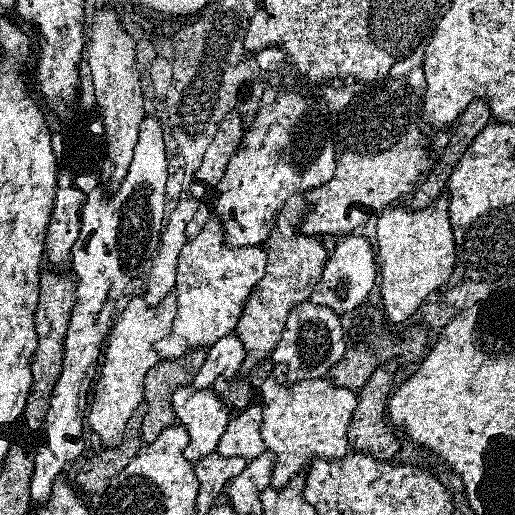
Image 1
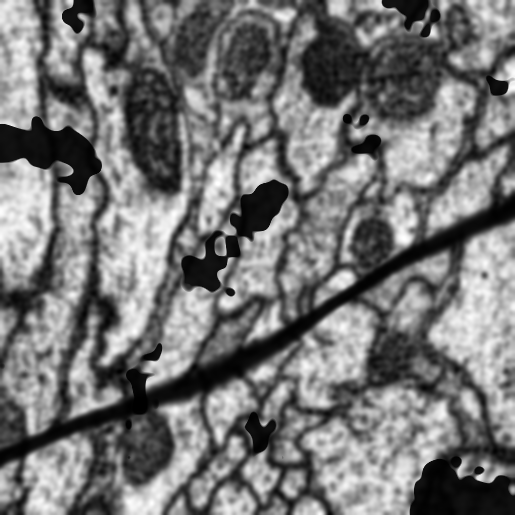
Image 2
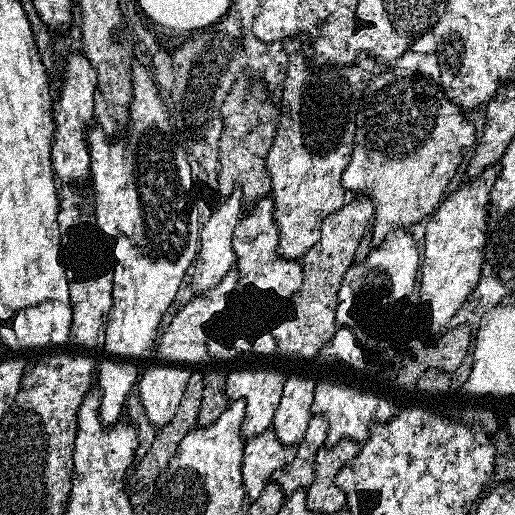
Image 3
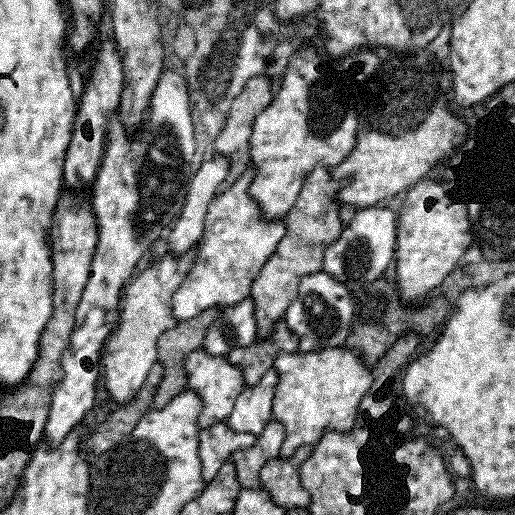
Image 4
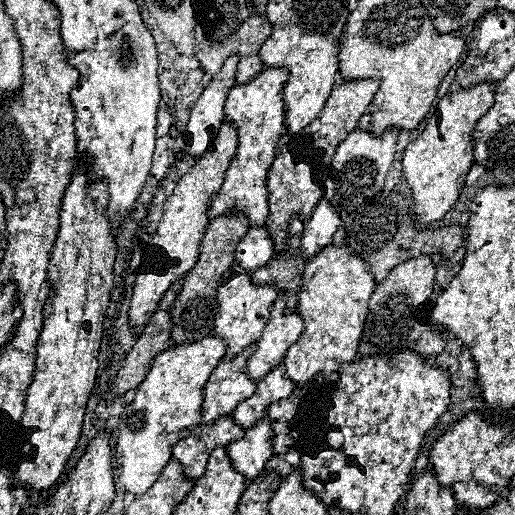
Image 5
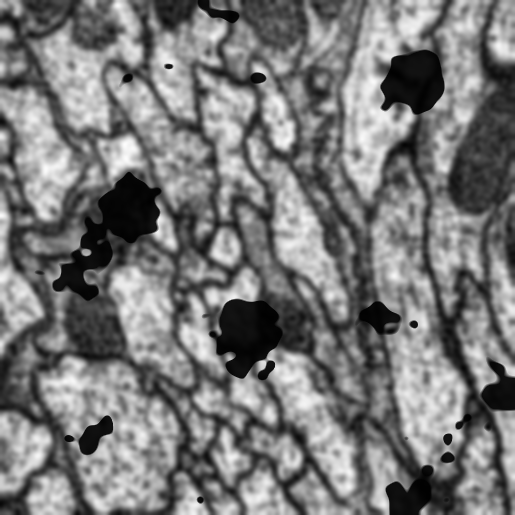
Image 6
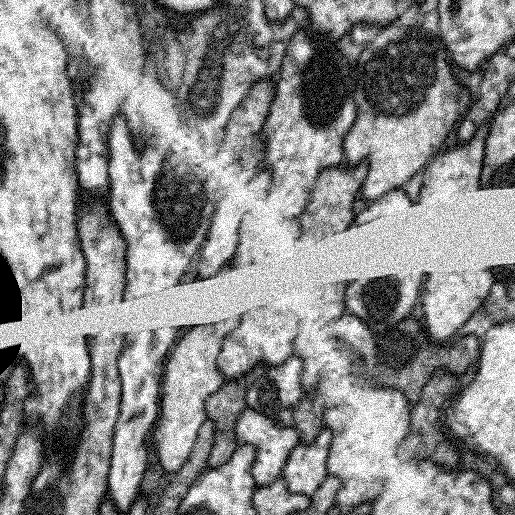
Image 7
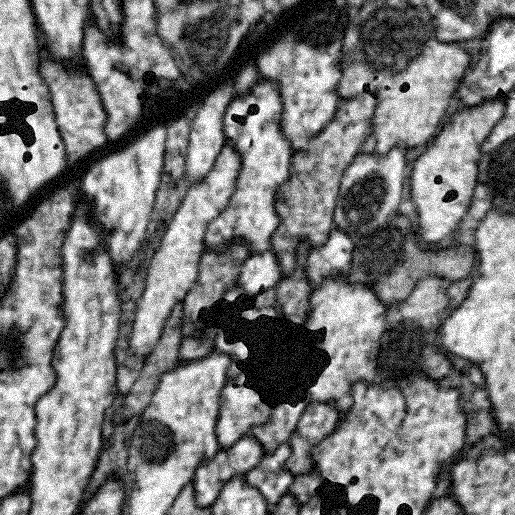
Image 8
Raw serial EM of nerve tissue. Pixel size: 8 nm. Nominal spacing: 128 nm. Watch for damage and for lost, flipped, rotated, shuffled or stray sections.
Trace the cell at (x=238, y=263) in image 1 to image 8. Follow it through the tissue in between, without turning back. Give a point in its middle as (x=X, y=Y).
(x=253, y=129)

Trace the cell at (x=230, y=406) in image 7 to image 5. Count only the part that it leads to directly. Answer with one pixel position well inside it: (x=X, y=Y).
(x=194, y=313)

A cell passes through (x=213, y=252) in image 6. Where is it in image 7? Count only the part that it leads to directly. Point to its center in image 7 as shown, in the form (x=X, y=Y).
(x=281, y=387)

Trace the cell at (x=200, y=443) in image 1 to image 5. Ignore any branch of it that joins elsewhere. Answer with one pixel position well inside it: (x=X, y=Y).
(x=244, y=308)

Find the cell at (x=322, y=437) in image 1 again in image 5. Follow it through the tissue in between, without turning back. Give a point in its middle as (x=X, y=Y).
(x=337, y=286)

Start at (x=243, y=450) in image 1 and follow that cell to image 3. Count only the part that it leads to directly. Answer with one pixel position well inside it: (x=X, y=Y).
(x=291, y=419)

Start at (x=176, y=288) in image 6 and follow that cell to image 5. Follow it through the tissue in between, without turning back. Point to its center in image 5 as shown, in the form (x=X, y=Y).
(x=286, y=270)

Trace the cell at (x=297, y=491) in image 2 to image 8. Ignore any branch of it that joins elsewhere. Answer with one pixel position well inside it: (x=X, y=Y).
(x=306, y=486)

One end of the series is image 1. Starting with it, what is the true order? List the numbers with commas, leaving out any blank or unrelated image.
1, 4, 7, 3, 2, 8, 5, 6

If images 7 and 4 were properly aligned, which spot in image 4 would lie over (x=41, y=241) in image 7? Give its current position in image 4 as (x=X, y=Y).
(x=24, y=177)

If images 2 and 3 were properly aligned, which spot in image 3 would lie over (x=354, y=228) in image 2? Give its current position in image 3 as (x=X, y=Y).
(x=360, y=267)

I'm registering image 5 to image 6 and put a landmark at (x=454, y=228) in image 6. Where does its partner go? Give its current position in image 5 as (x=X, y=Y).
(x=37, y=205)

